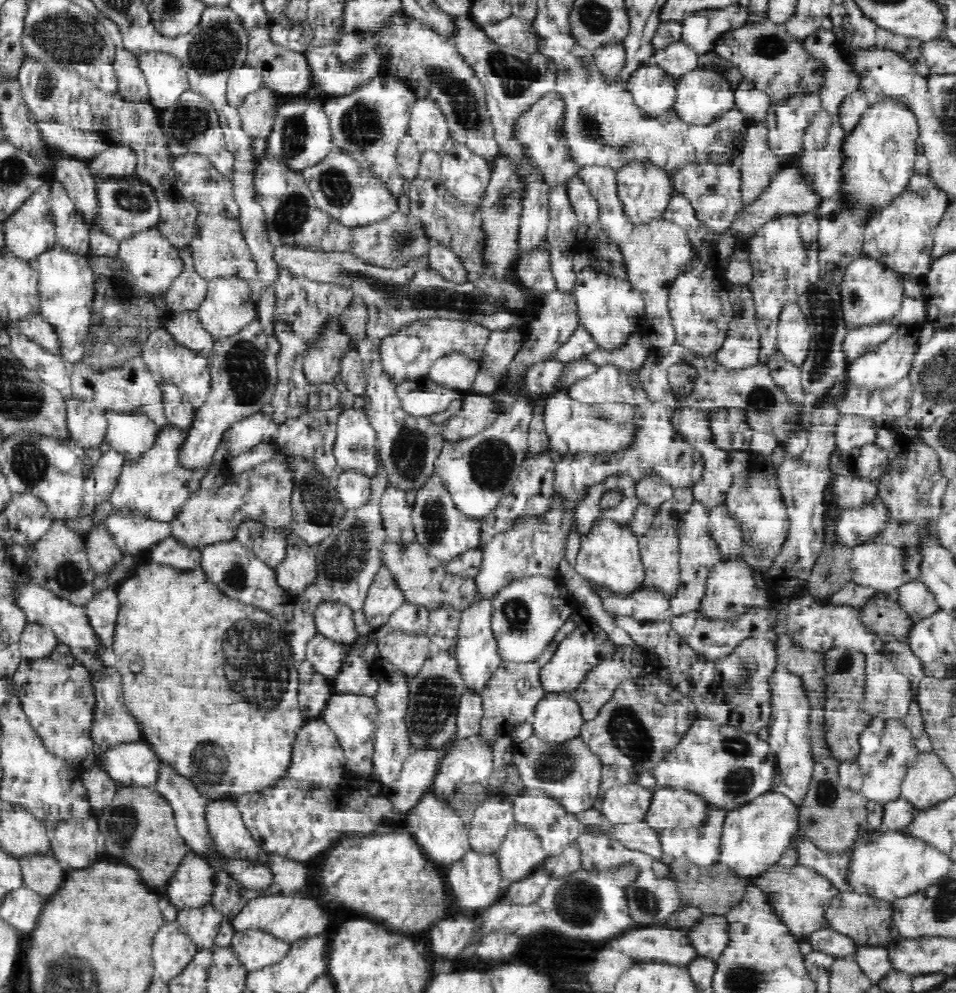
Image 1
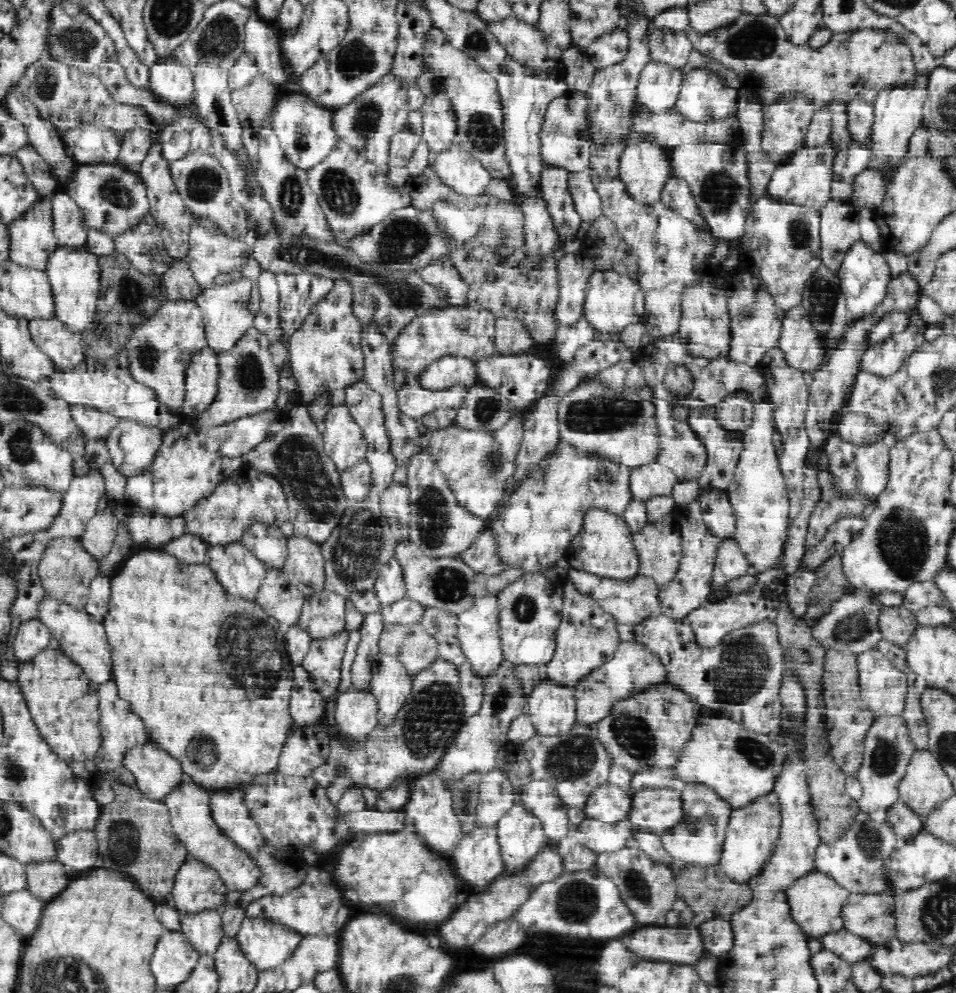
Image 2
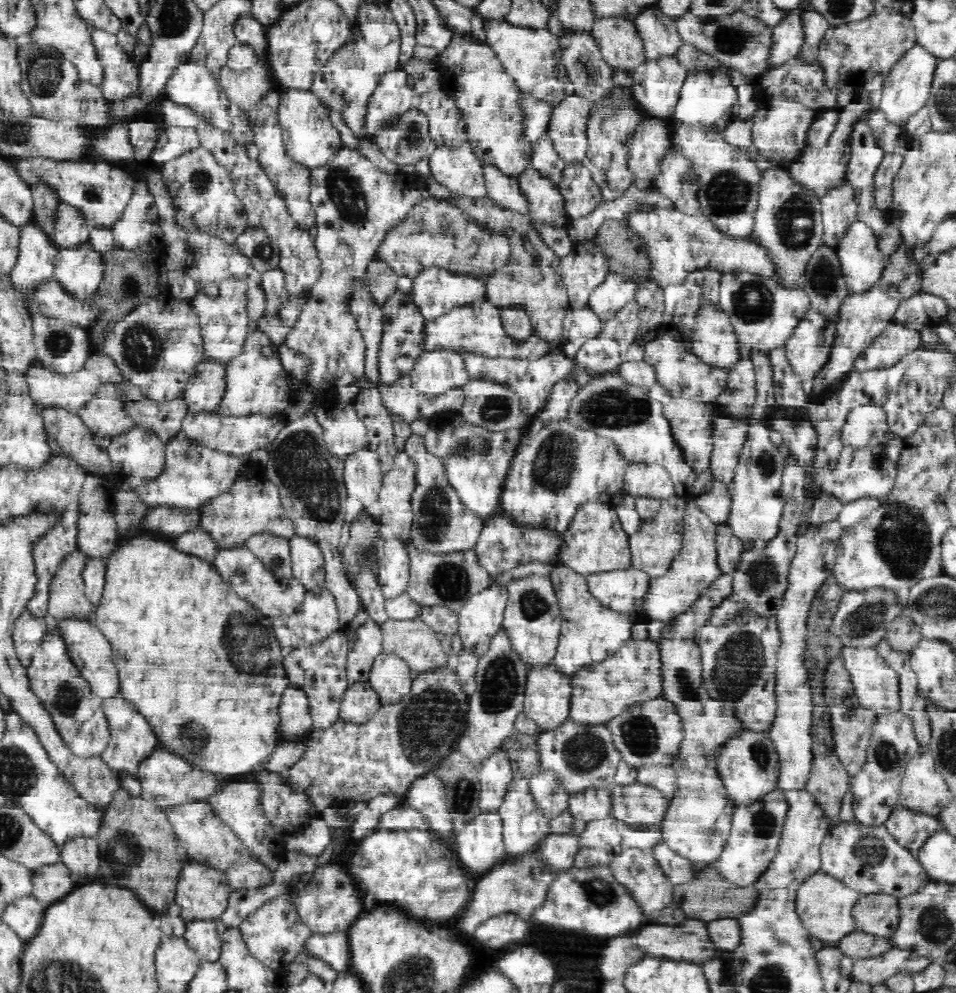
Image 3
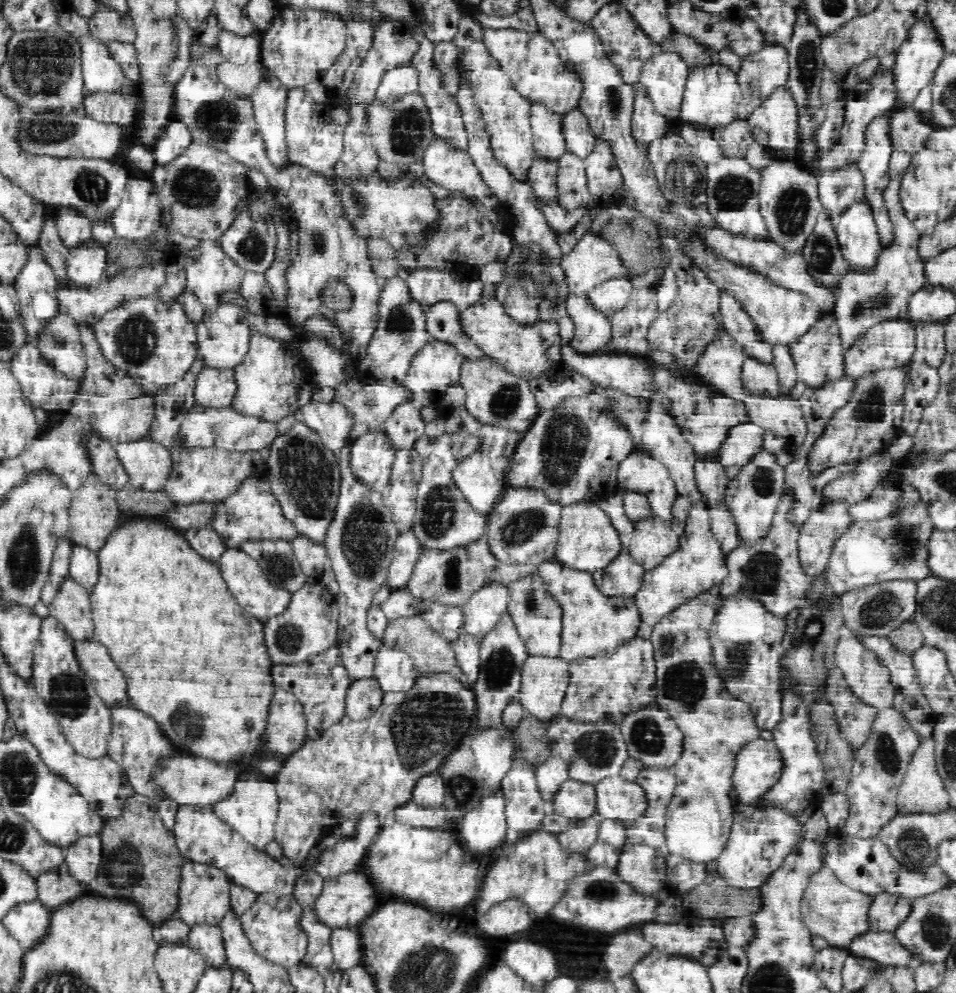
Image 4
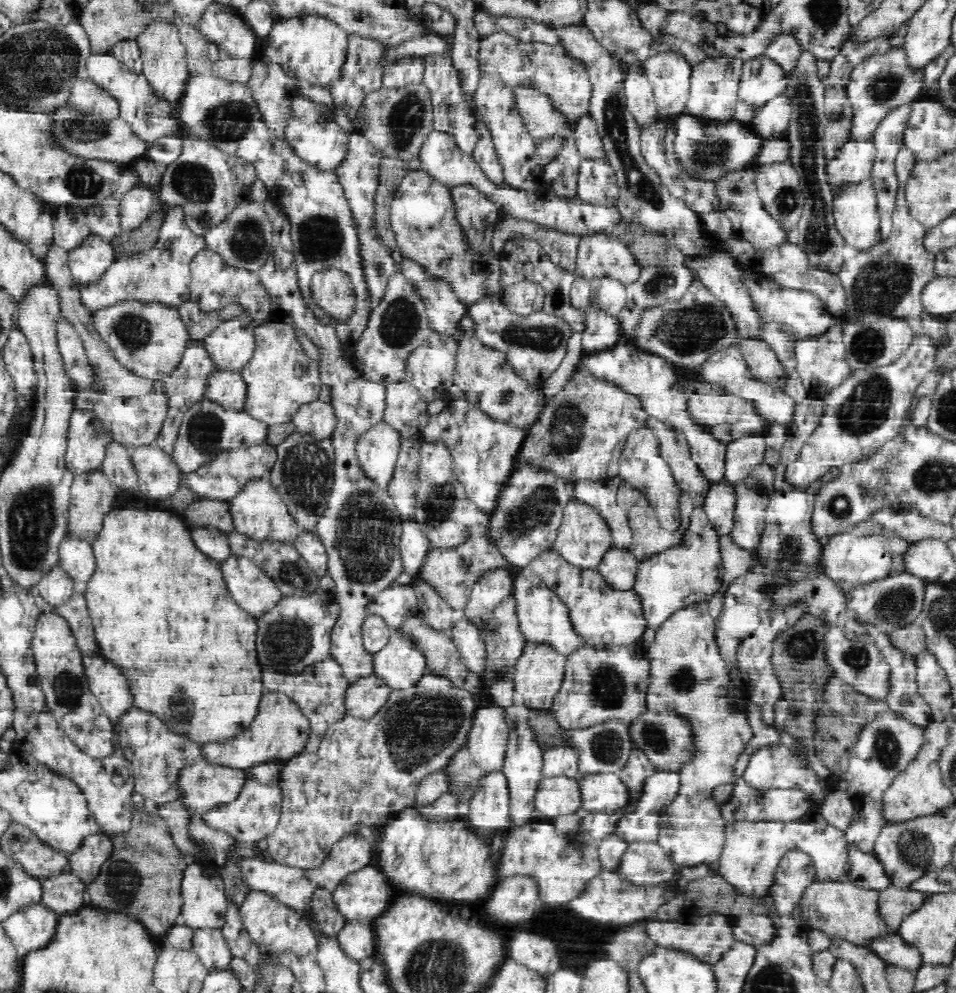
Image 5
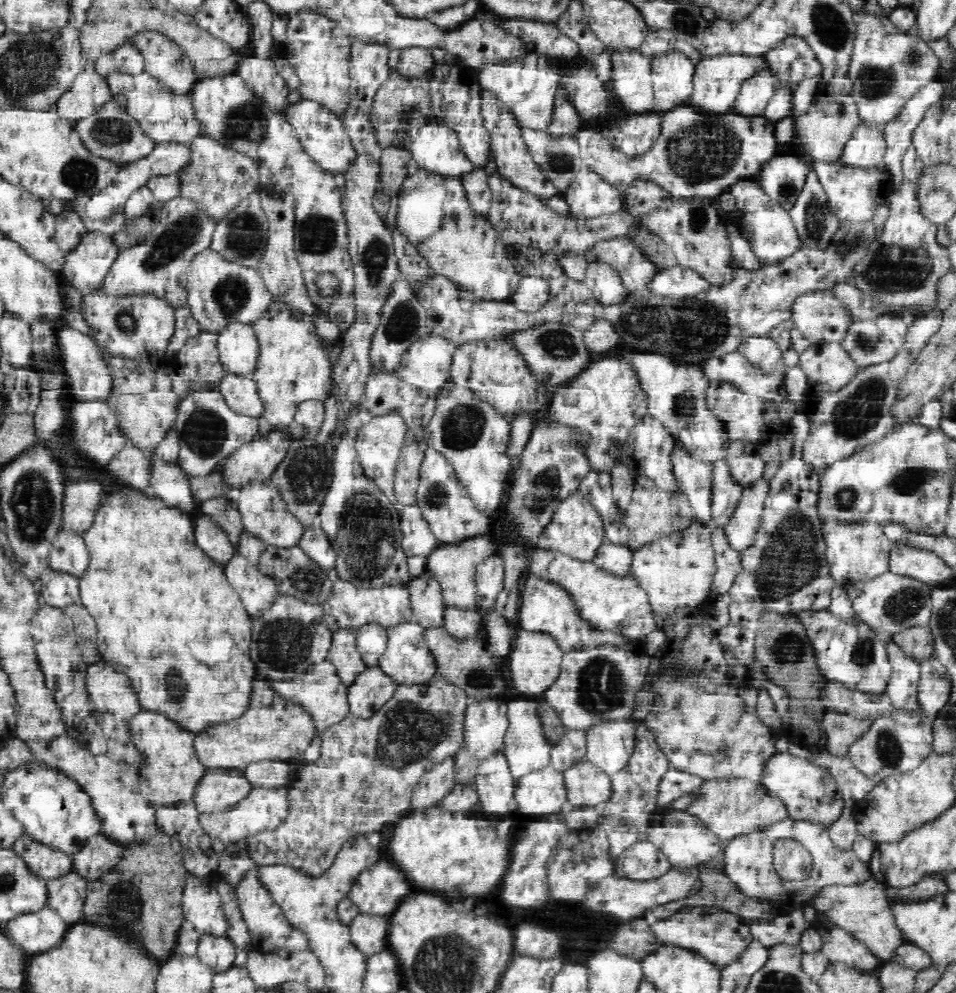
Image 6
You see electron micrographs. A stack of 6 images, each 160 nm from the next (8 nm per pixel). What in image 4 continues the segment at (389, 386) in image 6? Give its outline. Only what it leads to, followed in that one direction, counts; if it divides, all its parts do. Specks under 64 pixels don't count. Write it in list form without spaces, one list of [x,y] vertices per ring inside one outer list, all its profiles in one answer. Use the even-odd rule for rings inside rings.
[[[408,403],[396,408],[384,423],[388,439],[396,451],[412,449],[413,444],[425,436],[425,423],[420,409],[420,405]]]

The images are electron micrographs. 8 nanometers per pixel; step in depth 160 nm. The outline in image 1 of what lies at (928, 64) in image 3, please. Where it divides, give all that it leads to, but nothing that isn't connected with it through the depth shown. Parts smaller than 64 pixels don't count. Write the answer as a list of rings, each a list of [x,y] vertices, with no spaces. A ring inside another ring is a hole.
[[[880,99],[868,107],[841,144],[841,153],[844,158],[842,158],[842,166],[839,168],[841,184],[836,196],[840,197],[843,210],[861,215],[868,220],[876,215],[876,212],[884,210],[886,206],[890,206],[894,200],[898,199],[908,188],[910,178],[917,173],[914,171],[914,166],[916,166],[916,155],[921,150],[916,144],[916,140],[919,140],[917,116],[901,102],[893,99]]]

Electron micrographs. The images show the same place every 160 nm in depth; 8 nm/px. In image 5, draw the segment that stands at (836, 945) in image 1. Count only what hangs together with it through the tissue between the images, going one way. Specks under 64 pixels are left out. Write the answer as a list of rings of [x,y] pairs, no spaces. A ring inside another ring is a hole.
[[[894,932],[872,937],[867,947],[888,965],[900,966],[916,972],[924,963],[920,951],[911,944],[904,942],[904,939]]]

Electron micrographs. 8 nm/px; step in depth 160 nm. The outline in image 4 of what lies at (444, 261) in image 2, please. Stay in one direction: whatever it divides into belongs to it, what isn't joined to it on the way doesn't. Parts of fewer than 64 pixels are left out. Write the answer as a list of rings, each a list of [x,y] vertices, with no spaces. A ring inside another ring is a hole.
[[[420,268],[410,272],[407,285],[412,297],[425,313],[430,310],[430,306],[445,302],[453,304],[462,313],[484,294],[484,282],[472,270]]]

